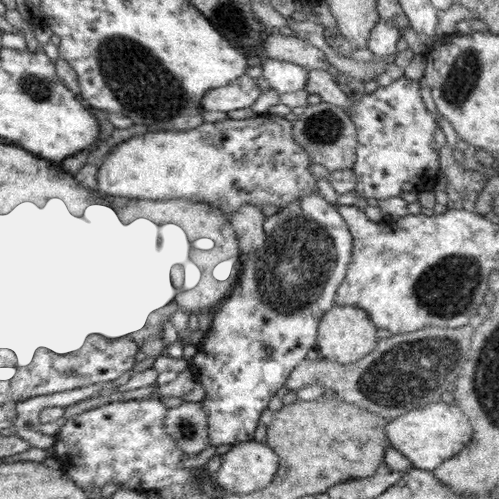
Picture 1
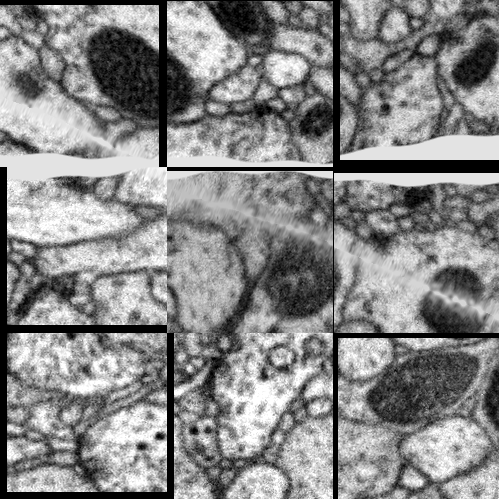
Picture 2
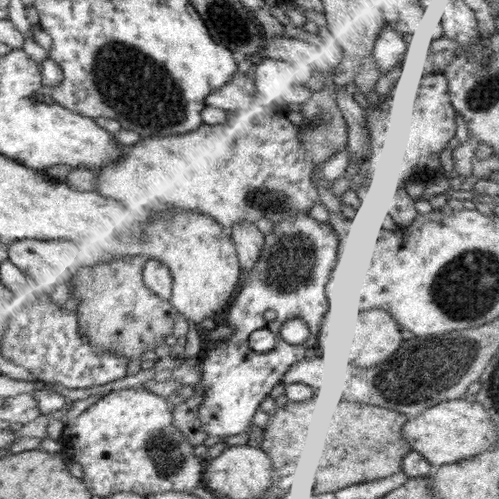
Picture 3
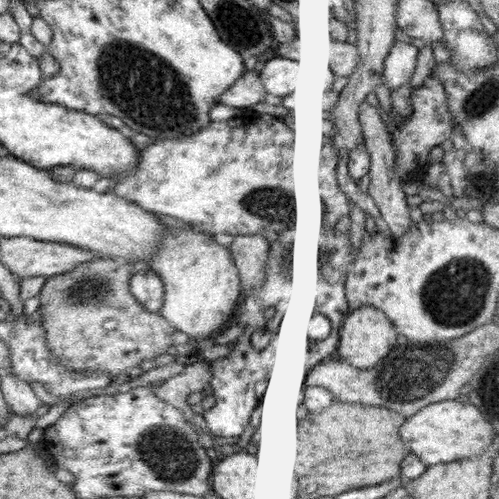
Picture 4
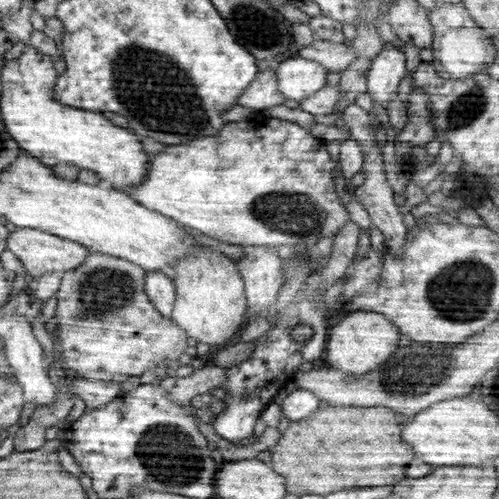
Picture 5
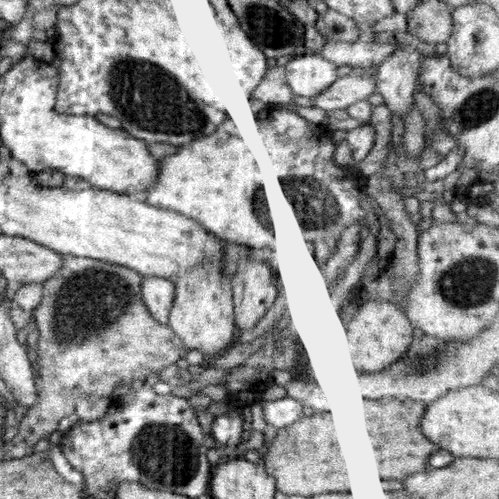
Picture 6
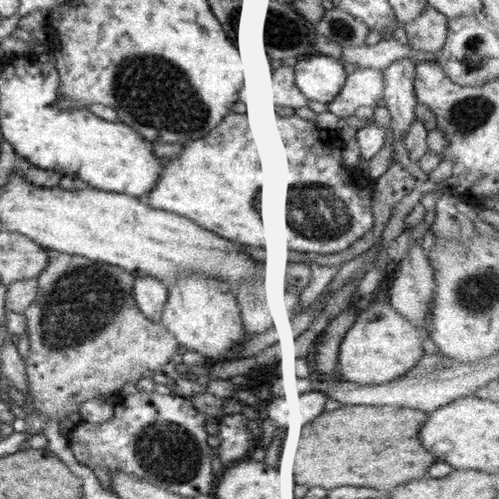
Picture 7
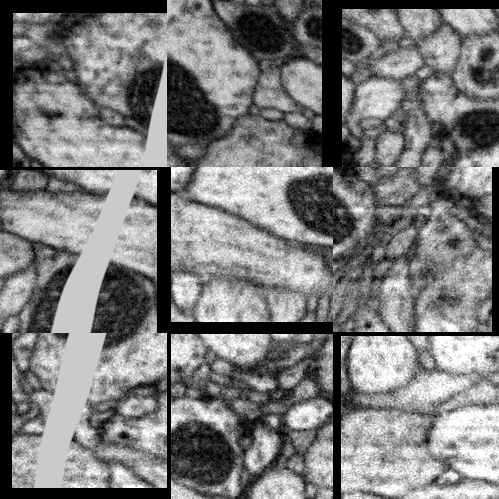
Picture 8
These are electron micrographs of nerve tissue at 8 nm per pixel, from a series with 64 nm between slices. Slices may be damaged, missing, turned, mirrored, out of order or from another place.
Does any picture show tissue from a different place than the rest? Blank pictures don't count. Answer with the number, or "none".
none

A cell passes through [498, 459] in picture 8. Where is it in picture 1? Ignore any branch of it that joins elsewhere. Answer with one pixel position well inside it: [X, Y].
[430, 436]

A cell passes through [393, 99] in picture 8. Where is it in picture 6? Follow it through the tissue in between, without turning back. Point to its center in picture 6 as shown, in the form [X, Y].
[348, 90]

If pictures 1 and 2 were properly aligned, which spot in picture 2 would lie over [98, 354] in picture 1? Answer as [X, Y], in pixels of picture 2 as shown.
[113, 355]

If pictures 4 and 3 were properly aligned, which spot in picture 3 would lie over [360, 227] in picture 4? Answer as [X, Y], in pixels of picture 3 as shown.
[340, 223]

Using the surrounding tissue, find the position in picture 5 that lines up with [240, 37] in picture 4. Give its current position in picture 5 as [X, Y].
[253, 38]

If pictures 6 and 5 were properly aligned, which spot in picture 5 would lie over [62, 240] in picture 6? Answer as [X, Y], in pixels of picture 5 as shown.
[77, 234]

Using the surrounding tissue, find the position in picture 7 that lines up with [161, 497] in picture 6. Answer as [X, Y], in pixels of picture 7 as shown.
[162, 498]

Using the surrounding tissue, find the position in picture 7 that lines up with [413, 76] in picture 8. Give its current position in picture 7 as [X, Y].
[403, 63]

